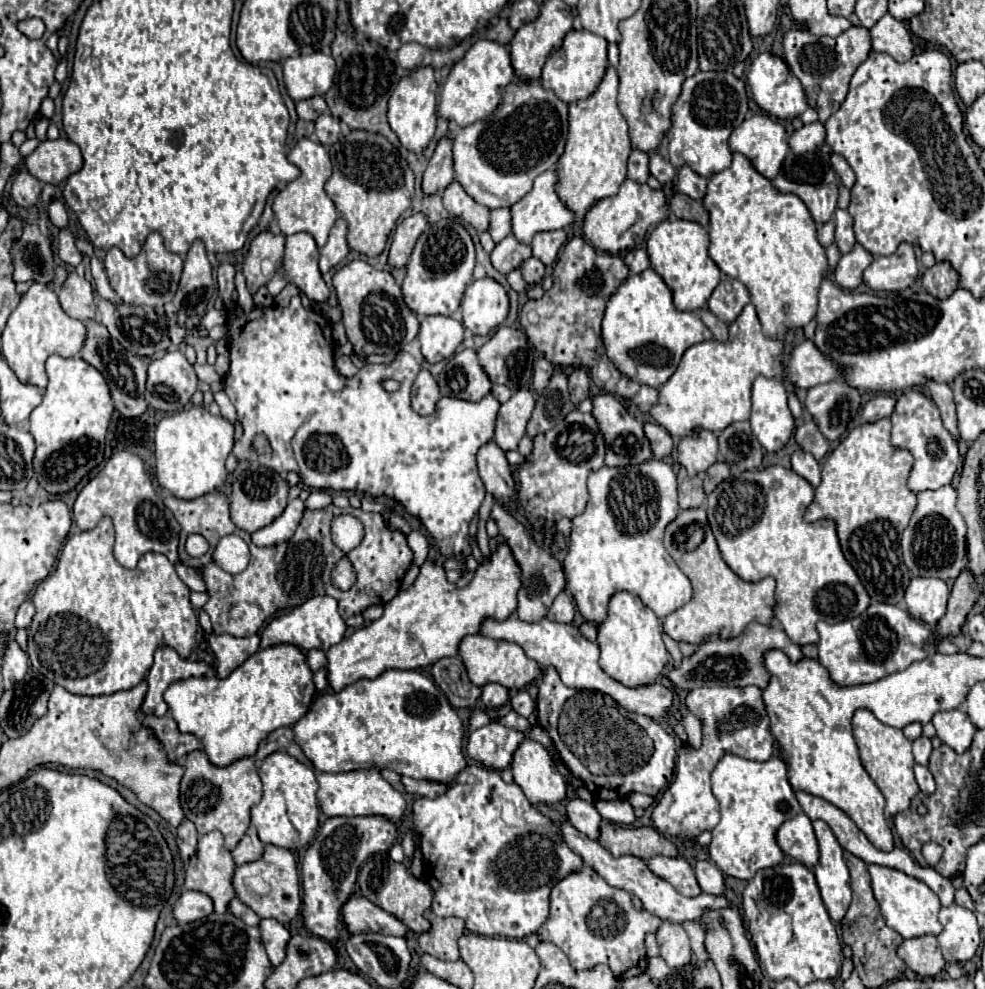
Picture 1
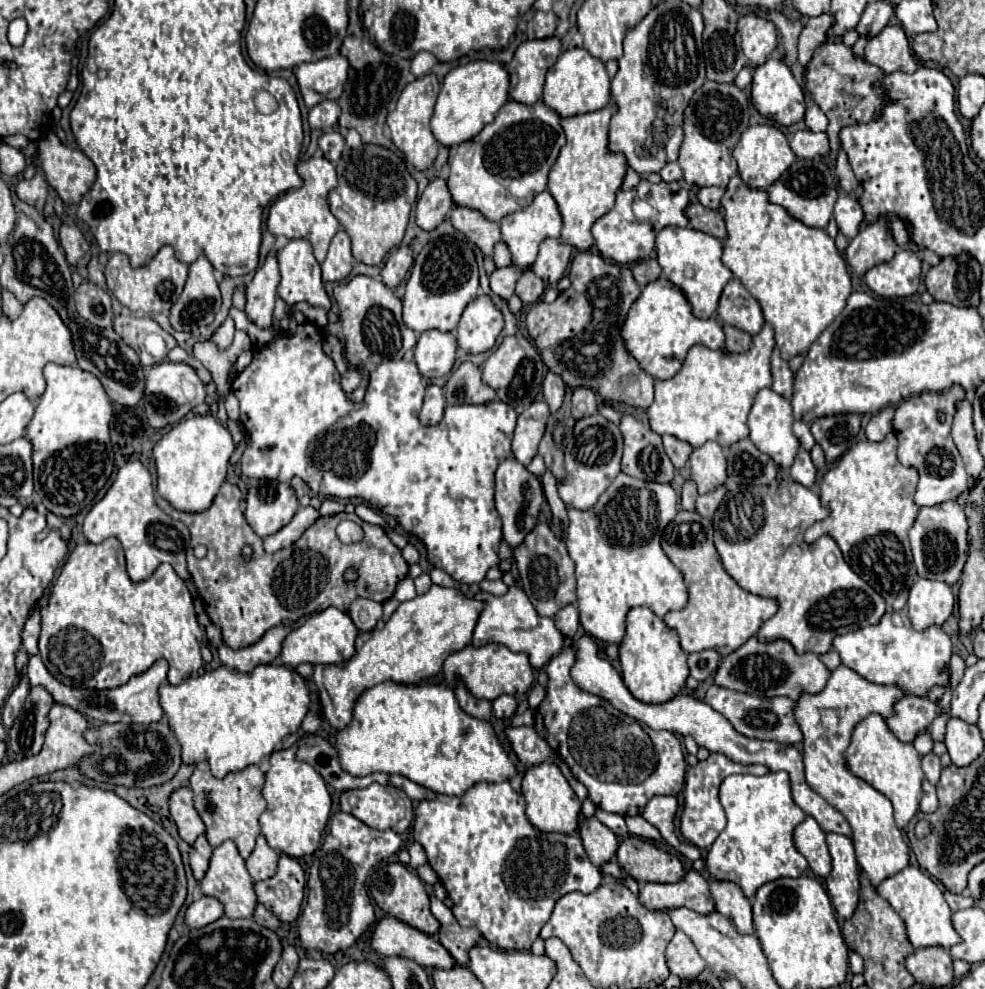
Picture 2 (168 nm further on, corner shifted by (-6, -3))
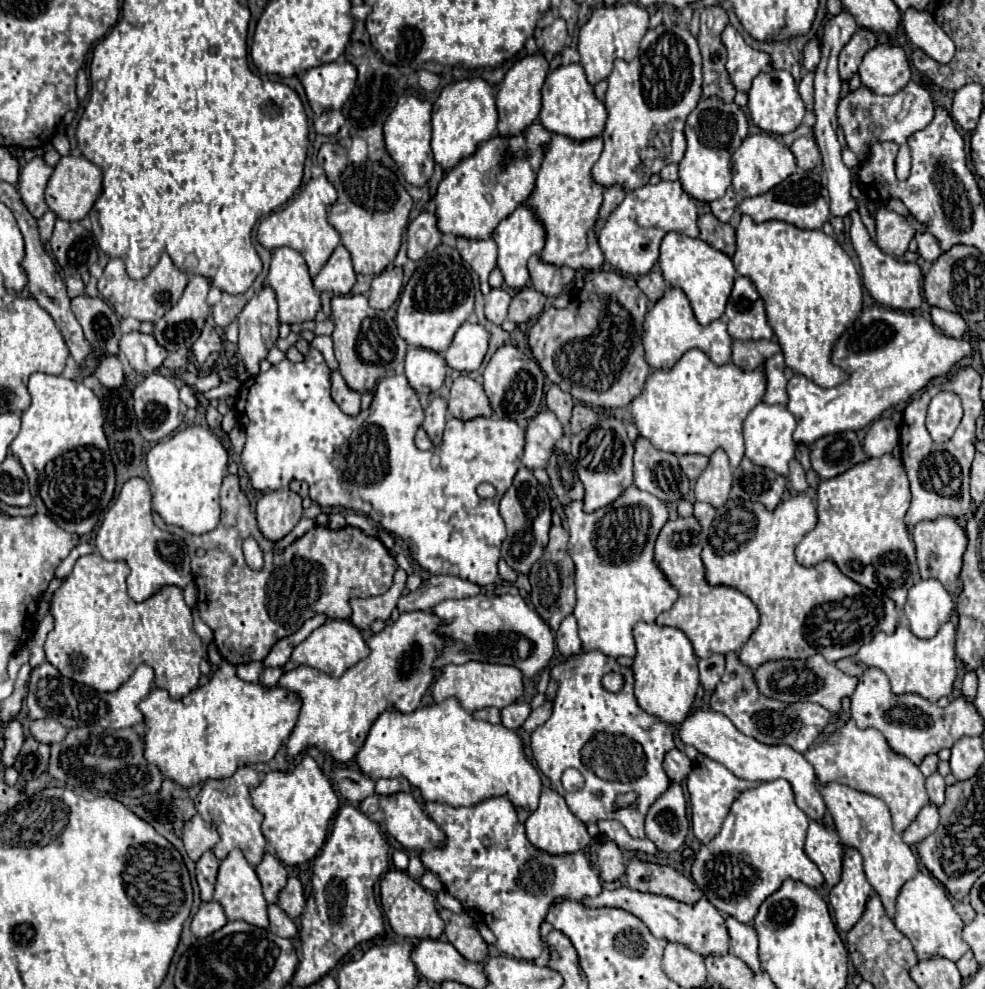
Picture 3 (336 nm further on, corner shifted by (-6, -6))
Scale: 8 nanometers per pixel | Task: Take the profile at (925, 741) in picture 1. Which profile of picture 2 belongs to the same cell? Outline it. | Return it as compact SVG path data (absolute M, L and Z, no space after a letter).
M928 753L928 755L922 759L922 771L924 771L926 779L928 779L932 785L936 785L938 779L940 779L940 771L942 771L940 759L938 759L934 753Z

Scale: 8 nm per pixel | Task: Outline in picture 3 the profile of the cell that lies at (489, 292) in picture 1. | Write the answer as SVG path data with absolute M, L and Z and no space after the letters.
M464 322L454 334L454 340L444 354L444 360L450 368L460 372L478 370L488 352L488 342L490 332L482 324Z

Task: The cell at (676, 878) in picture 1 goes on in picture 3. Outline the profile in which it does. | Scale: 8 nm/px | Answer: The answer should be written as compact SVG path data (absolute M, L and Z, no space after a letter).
M618 888L618 890L602 890L602 894L598 894L596 898L588 898L582 900L586 906L592 908L600 908L600 906L608 906L608 908L622 908L632 912L634 916L638 916L656 938L666 938L668 942L680 942L686 944L688 948L692 948L694 952L706 956L710 952L716 954L724 954L730 950L728 946L728 930L726 930L726 922L724 916L706 900L700 898L696 904L684 904L678 902L674 898L668 896L658 896L658 894L646 894L646 892L638 892L632 888Z

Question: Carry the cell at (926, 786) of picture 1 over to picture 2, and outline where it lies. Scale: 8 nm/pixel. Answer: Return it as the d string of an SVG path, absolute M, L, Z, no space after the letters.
M924 781L922 787L924 787L924 797L922 797L922 801L920 801L920 811L922 811L922 813L934 813L934 811L938 809L936 789L934 789L928 781Z

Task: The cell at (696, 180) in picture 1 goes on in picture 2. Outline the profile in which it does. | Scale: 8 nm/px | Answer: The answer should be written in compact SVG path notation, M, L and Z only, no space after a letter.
M702 187L700 193L698 193L698 199L704 207L708 209L720 209L720 199L724 195L724 189L722 187Z

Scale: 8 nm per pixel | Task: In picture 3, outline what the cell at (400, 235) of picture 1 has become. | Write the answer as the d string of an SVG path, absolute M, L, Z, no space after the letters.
M402 268L384 270L382 274L374 276L372 292L368 294L372 308L388 310L398 300L400 288L402 288Z

